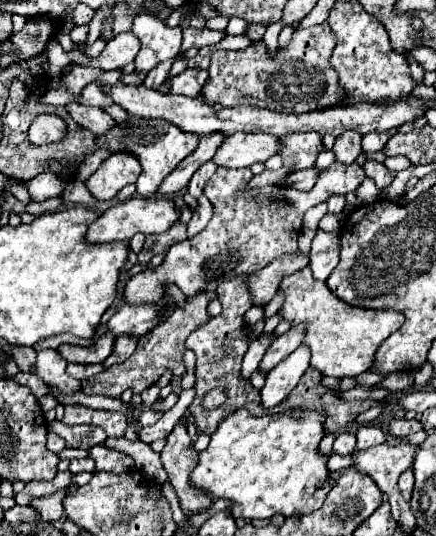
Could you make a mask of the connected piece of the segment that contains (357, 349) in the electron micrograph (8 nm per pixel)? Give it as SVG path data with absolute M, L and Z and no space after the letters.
M308 267L292 273L280 283L280 293L284 295L284 303L278 309L284 321L290 321L292 327L306 325L302 345L310 347L312 359L310 365L316 367L322 375L330 377L354 377L370 369L374 353L378 345L400 329L404 323L402 313L398 311L374 311L374 309L354 309L344 301L338 301L334 293L326 287L326 283L316 281Z

